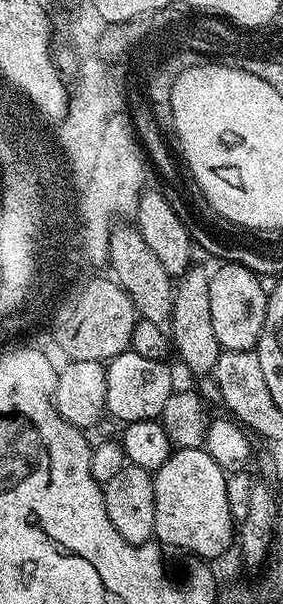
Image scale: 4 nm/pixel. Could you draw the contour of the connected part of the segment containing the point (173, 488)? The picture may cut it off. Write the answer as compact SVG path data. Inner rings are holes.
M187 448L186 450L174 449L172 456L167 460L167 464L160 466L153 474L153 487L155 488L155 538L158 543L164 544L166 547L178 546L181 550L186 550L189 554L198 554L201 560L209 560L205 558L217 558L220 554L225 554L229 550L229 545L235 542L235 523L231 516L231 508L227 508L227 484L225 479L226 471L219 468L219 464L215 464L215 460L203 448Z

